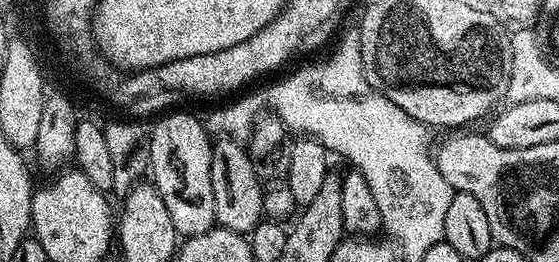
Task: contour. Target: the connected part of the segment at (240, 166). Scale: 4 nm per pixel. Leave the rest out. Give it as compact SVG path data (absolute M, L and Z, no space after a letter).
M224 135L212 142L210 159L210 184L214 187L214 215L216 225L235 233L250 235L265 216L263 195L265 186L256 174L256 162L248 155L239 140Z

